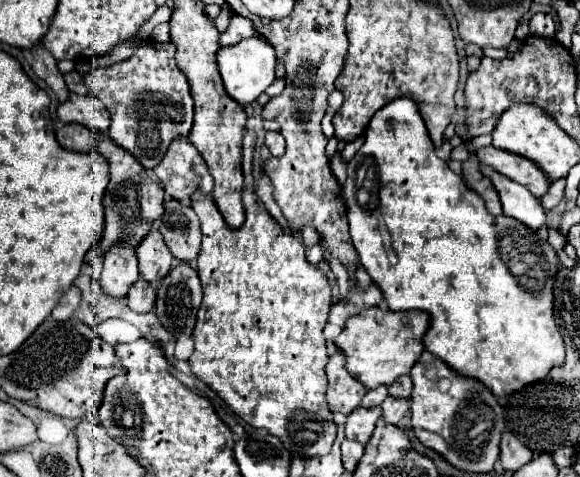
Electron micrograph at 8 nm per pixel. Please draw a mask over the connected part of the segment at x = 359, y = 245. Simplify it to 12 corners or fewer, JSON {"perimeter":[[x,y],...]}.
{"perimeter":[[414,100],[342,194],[388,308],[496,396],[564,362],[554,248],[490,216]]}

